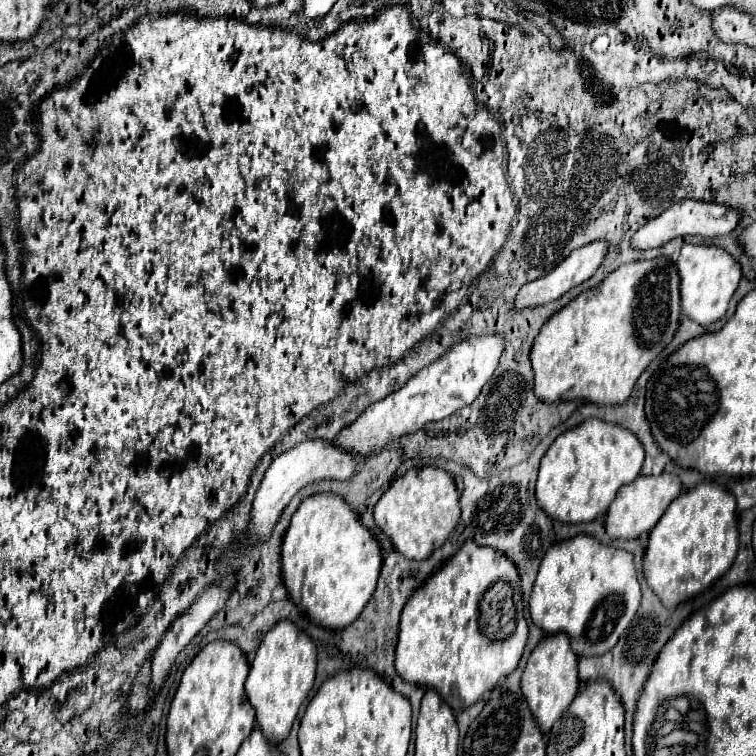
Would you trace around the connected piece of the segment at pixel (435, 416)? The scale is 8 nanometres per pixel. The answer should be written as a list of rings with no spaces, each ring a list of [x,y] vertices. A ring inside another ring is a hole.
[[[501,333],[471,335],[455,345],[451,345],[437,361],[423,367],[415,377],[411,377],[401,389],[387,395],[385,399],[373,403],[363,411],[363,415],[337,435],[337,443],[355,451],[357,455],[375,455],[383,451],[389,443],[399,437],[419,431],[425,423],[441,421],[455,411],[471,405],[483,385],[491,379],[501,353],[505,351],[505,337]]]

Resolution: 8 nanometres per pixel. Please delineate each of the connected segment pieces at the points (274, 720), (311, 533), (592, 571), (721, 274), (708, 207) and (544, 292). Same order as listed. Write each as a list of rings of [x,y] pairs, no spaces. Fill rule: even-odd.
[[[289,619],[279,621],[263,637],[257,655],[251,663],[251,671],[245,681],[245,691],[249,703],[255,707],[259,729],[273,743],[281,743],[289,735],[297,711],[313,687],[315,667],[317,667],[317,649],[311,637],[297,625],[293,625],[293,621]]]
[[[317,493],[301,501],[295,511],[281,551],[283,581],[293,599],[307,615],[329,629],[353,623],[371,599],[383,565],[381,547],[359,515],[333,493]]]
[[[591,535],[555,543],[541,561],[529,611],[533,623],[545,633],[567,633],[571,647],[579,657],[603,655],[615,647],[621,633],[635,617],[641,601],[635,561],[629,551],[599,543]],[[537,611],[537,617],[535,617]]]
[[[685,243],[679,259],[675,261],[681,275],[681,313],[699,325],[719,321],[729,307],[741,279],[741,265],[717,245],[693,245]]]
[[[683,199],[673,203],[667,211],[663,211],[659,217],[651,219],[645,227],[641,227],[635,235],[631,245],[637,249],[653,249],[661,247],[667,241],[683,235],[701,235],[701,237],[717,237],[717,235],[727,235],[731,233],[739,221],[743,219],[743,211],[731,205],[723,203],[713,203],[713,201],[695,201],[695,199]]]
[[[599,239],[599,241],[593,241],[593,243],[585,245],[585,247],[575,249],[575,251],[573,251],[569,257],[565,257],[553,271],[549,271],[547,275],[539,277],[537,281],[527,283],[527,285],[519,291],[515,307],[517,307],[517,309],[521,309],[521,307],[535,307],[535,305],[543,305],[543,303],[549,303],[549,301],[559,299],[563,293],[567,293],[567,291],[573,289],[575,285],[587,281],[587,279],[601,267],[601,263],[605,261],[609,249],[611,249],[611,245],[609,245],[605,239]]]

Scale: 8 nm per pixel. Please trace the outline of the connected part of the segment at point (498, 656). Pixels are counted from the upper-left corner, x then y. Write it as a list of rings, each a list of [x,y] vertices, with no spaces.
[[[465,541],[463,547],[449,559],[443,563],[443,567],[439,567],[437,573],[433,573],[423,585],[421,589],[417,589],[405,603],[403,611],[401,611],[401,623],[399,623],[399,643],[397,643],[397,653],[395,653],[395,669],[399,673],[401,679],[409,681],[409,683],[417,683],[417,685],[427,685],[431,689],[435,689],[455,711],[461,707],[469,707],[473,703],[477,703],[485,691],[491,691],[499,679],[507,677],[519,663],[525,641],[527,641],[527,621],[523,615],[523,599],[521,599],[521,579],[519,573],[515,569],[515,565],[499,551],[495,551],[493,547],[487,545],[477,545],[475,541]]]

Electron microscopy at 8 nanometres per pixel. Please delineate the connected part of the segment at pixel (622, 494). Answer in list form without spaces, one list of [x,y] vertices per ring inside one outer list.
[[[661,473],[657,477],[639,475],[633,483],[627,483],[625,487],[621,487],[617,497],[613,499],[613,503],[607,511],[607,521],[605,521],[607,533],[613,539],[637,539],[643,533],[649,533],[657,525],[657,521],[661,519],[661,515],[665,513],[669,503],[679,497],[681,489],[683,489],[681,479],[673,473]]]

